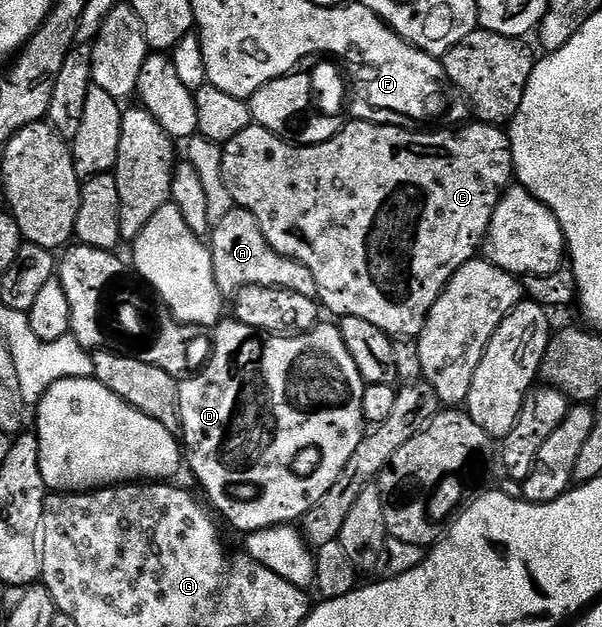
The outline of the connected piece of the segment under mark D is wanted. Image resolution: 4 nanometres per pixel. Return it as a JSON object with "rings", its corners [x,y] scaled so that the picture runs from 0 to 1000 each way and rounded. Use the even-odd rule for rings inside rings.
{"rings":[[[389,510],[365,512],[355,522],[357,547],[350,552],[350,573],[332,596],[306,601],[297,609],[297,686],[301,711],[307,719],[307,737],[317,742],[327,767],[337,774],[344,794],[392,839],[405,853],[424,845],[439,845],[449,839],[473,839],[495,834],[560,772],[560,759],[566,759],[566,746],[580,740],[580,727],[593,721],[593,708],[600,708],[606,691],[606,675],[600,657],[600,632],[606,614],[600,593],[593,593],[593,581],[586,581],[586,568],[580,568],[580,555],[573,555],[573,542],[566,542],[561,518],[532,517],[503,533],[488,530],[432,530]]]}

